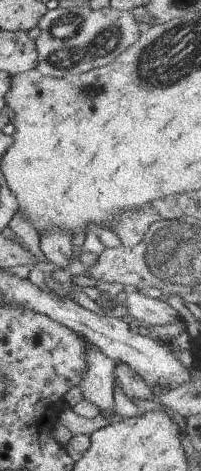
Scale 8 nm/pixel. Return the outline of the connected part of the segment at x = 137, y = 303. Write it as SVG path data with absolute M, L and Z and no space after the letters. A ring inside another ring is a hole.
M141 292L128 294L125 309L127 317L142 327L169 325L182 320L180 313L167 303L165 297L150 298Z

